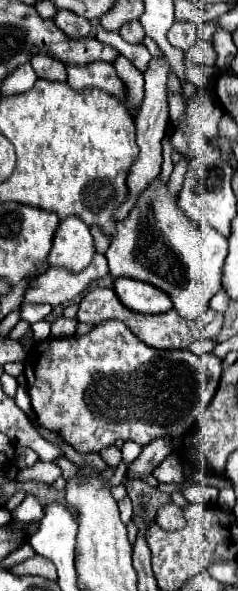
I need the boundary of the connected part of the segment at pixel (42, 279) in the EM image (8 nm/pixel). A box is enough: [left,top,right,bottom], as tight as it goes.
[22,253,110,305]

